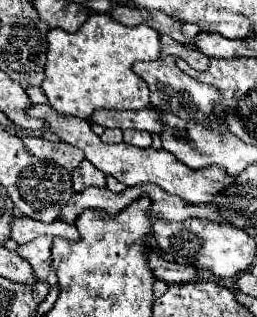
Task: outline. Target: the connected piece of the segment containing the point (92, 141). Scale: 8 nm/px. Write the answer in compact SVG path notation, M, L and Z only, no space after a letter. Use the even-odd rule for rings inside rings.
M39 104L39 106L31 106L27 110L29 116L35 118L43 118L47 128L61 136L63 142L73 144L77 148L81 148L87 156L87 160L99 168L103 174L117 178L121 184L125 186L135 186L135 184L157 184L161 186L165 192L175 194L191 204L211 204L215 194L221 194L221 190L227 190L227 186L231 186L235 182L235 176L229 176L221 166L207 166L201 170L191 170L187 168L183 162L179 162L175 156L171 156L171 152L167 150L153 150L153 148L135 148L131 144L103 144L99 140L99 136L91 130L91 124L87 120L81 118L59 118L59 114L55 114L55 110L51 110L51 106L47 104Z

